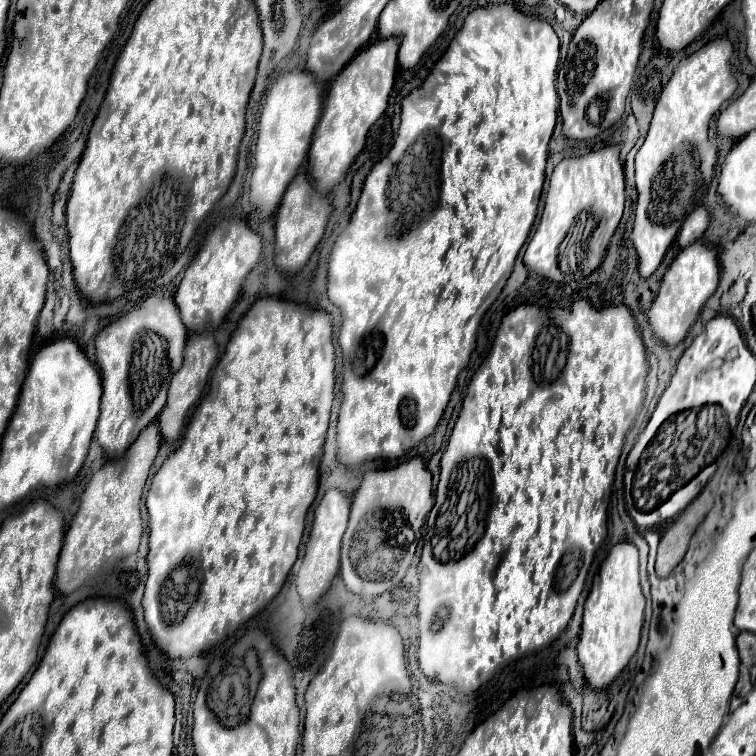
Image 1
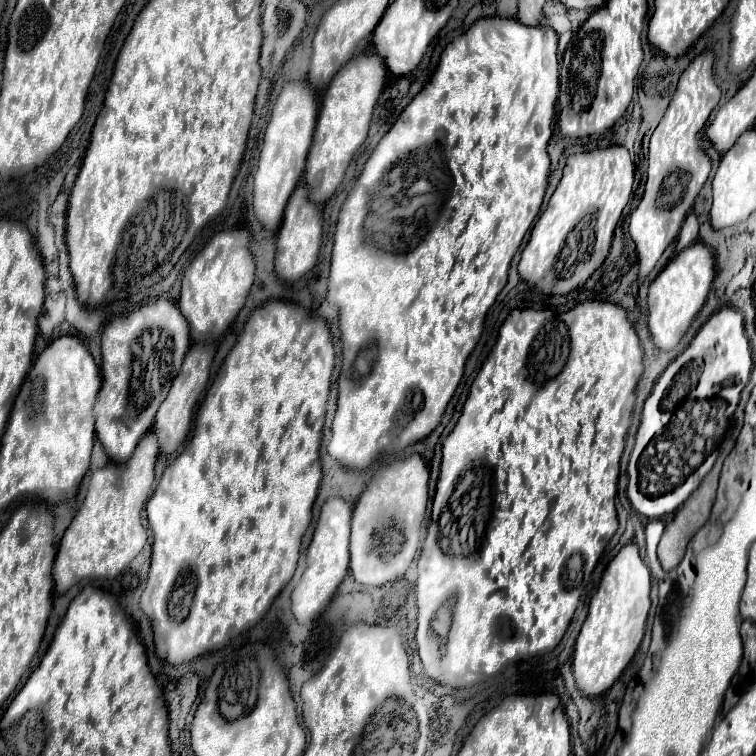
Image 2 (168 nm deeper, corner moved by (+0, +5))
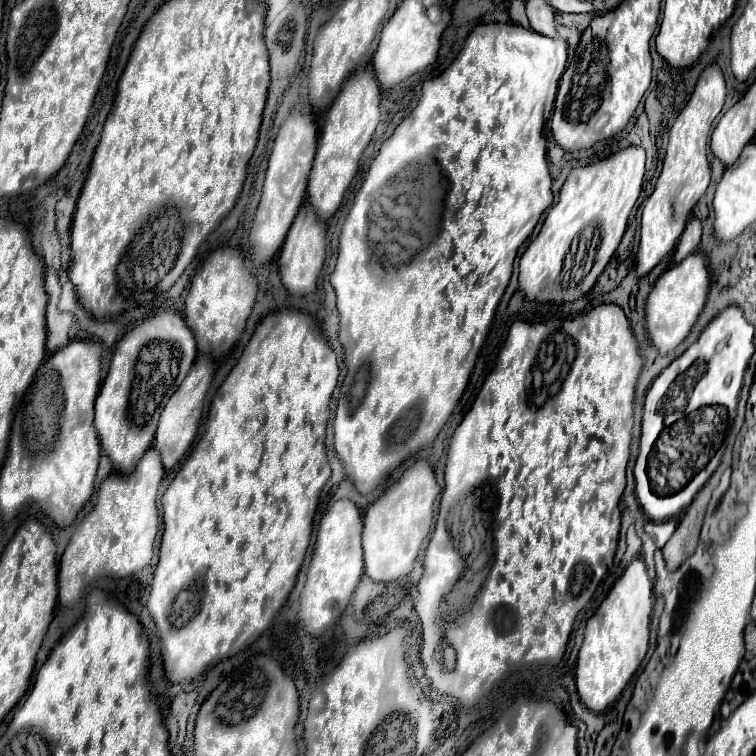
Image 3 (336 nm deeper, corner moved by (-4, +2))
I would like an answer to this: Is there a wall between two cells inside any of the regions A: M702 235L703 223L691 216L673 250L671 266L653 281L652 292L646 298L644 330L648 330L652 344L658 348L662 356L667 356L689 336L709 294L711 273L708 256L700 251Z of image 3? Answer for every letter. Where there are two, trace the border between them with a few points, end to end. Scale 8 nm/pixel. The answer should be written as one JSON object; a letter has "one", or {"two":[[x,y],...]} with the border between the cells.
{"A":{"two":[[699,250],[693,251],[683,260],[672,264]]}}

